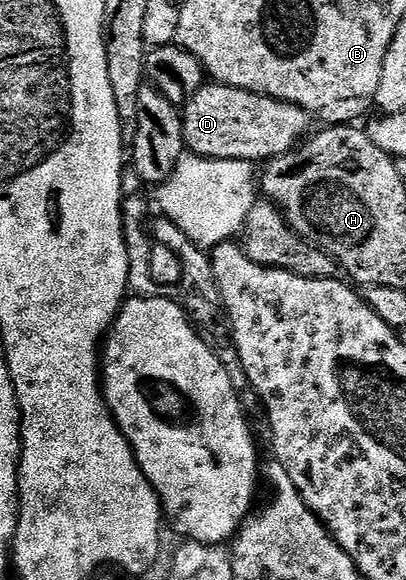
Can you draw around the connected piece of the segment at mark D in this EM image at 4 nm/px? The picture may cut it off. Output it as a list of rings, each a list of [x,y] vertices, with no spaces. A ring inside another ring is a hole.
[[[214,82],[204,83],[190,102],[182,105],[181,115],[186,151],[210,160],[275,160],[298,148],[309,132],[309,113],[304,108]]]

